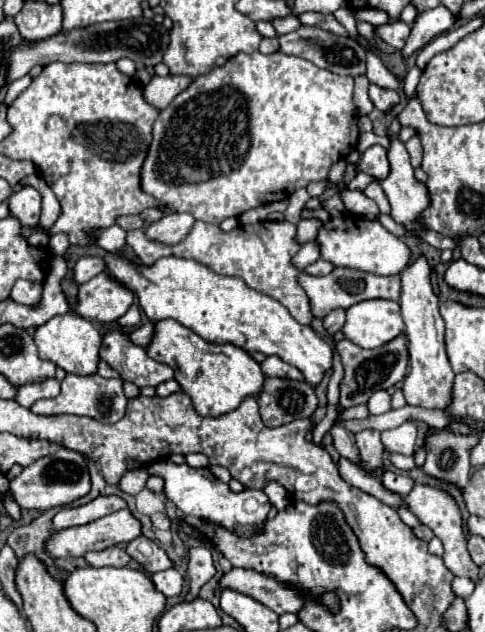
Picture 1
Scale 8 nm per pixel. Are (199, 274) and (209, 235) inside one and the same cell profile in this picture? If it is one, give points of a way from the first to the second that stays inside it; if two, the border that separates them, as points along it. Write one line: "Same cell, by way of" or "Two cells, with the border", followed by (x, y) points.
Two cells, with the border (163, 257), (174, 256), (180, 257), (180, 259), (199, 260), (200, 263), (207, 264), (218, 275), (240, 277)

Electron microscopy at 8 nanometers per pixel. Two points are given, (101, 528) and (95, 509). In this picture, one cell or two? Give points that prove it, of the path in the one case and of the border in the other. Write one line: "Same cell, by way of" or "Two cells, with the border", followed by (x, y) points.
Two cells, with the border (57, 530), (84, 526), (92, 523), (92, 521), (96, 521), (96, 519), (101, 519), (106, 517), (106, 515), (111, 515), (116, 511), (128, 508)

